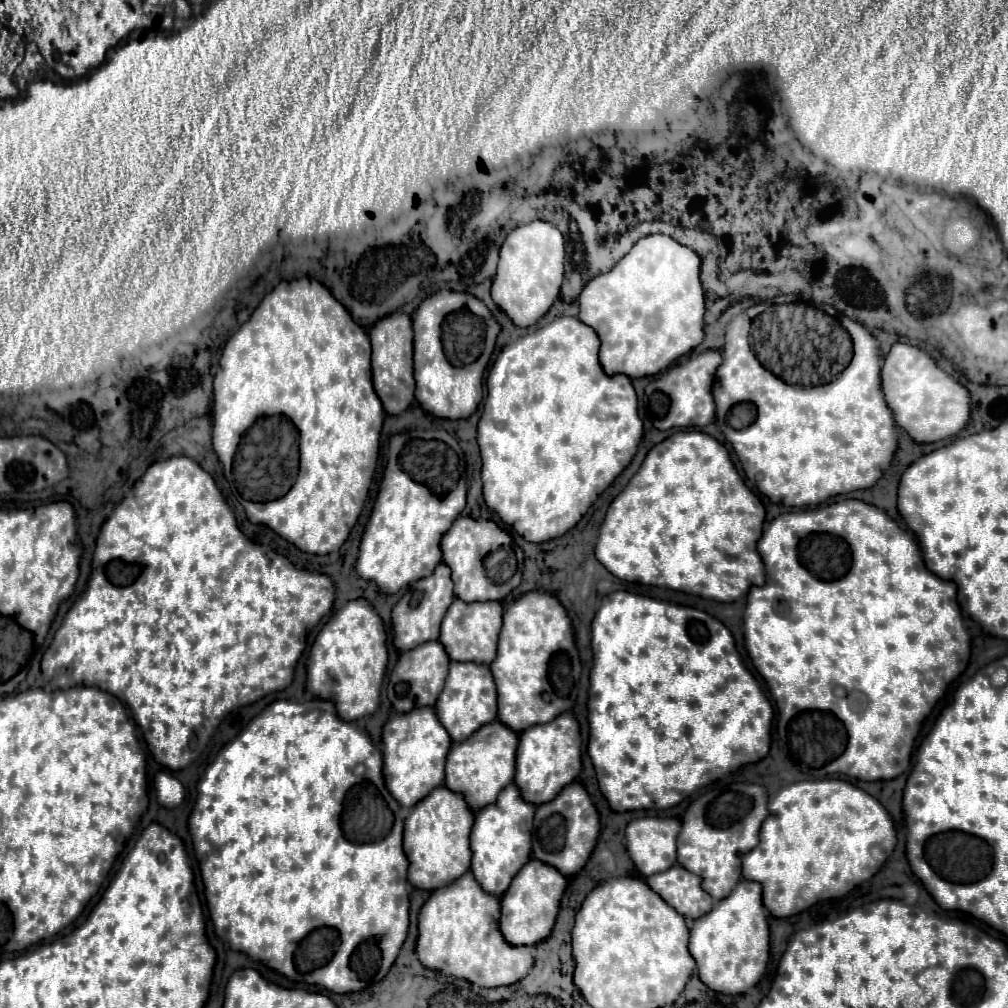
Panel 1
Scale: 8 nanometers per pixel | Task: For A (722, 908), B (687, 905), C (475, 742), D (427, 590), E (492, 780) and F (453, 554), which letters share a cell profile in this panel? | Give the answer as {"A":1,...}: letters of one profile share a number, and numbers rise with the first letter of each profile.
{"A":1,"B":2,"C":3,"D":4,"E":3,"F":5}

